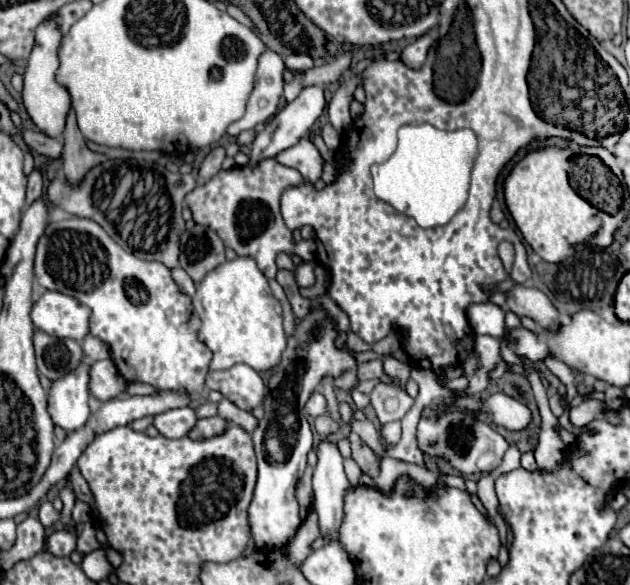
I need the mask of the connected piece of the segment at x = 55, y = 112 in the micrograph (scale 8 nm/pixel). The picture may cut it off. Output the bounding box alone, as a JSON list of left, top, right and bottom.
[22,19,70,137]

